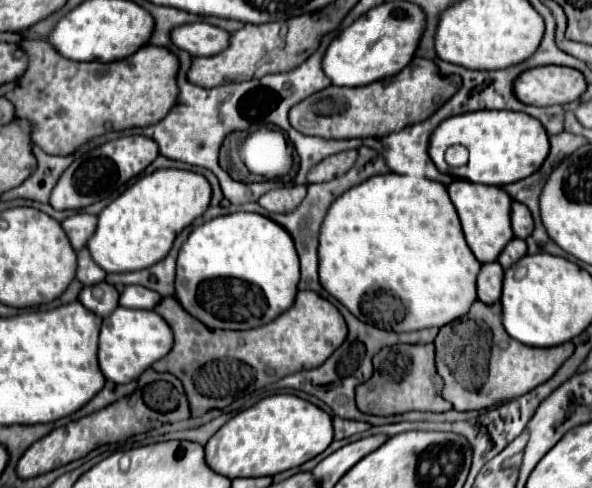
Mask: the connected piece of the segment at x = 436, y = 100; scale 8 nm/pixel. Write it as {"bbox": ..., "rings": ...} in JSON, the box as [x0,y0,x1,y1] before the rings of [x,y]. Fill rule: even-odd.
{"bbox":[289,58,461,138],"rings":[[[413,58],[391,82],[373,82],[361,88],[337,88],[325,90],[301,100],[289,110],[289,122],[295,130],[307,136],[319,138],[381,138],[401,126],[409,126],[427,120],[437,108],[441,108],[459,88],[461,78],[441,76],[433,60]],[[341,108],[341,116],[339,116]]]}

